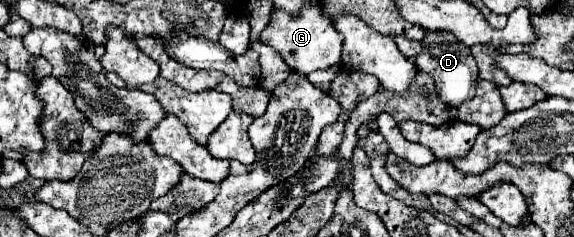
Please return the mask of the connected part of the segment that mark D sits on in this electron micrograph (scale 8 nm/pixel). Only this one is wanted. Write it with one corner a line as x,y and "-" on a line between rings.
429,31
425,35
425,39
421,39
421,45
423,45
423,51
421,51
421,55
417,55
415,65
421,67
421,71
429,73
435,79
439,99
451,107
457,107
457,105
469,101
473,97
473,89
475,89
475,83
479,77
477,63
471,55
471,49
467,45
459,43
457,37
449,31
433,31
433,33

